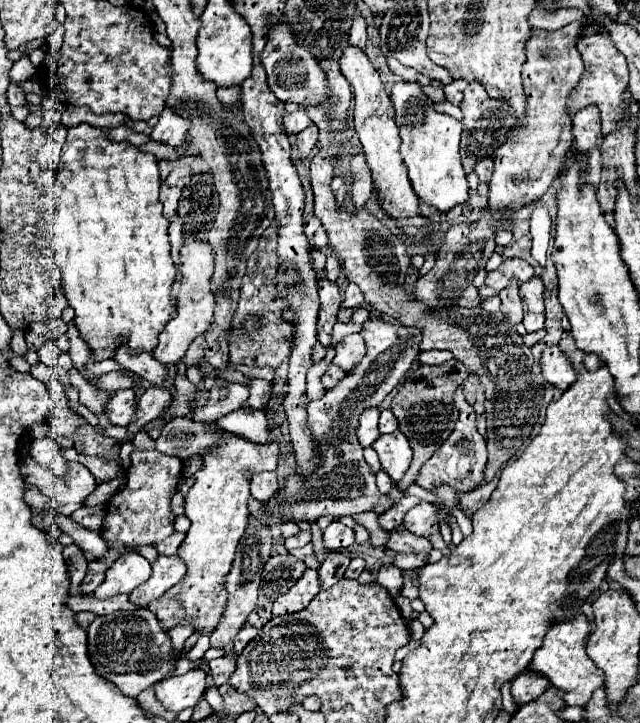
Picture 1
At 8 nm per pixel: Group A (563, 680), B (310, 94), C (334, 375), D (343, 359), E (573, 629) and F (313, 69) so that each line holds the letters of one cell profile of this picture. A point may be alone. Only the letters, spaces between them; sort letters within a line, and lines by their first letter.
A E
B F
C
D

